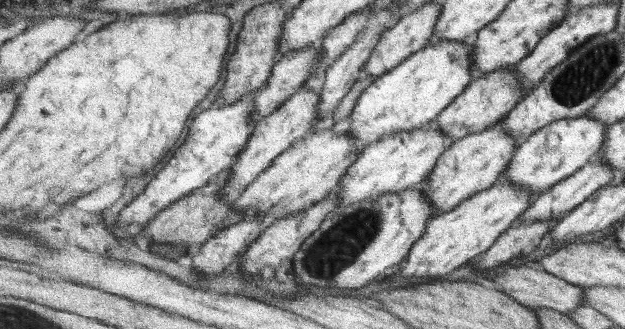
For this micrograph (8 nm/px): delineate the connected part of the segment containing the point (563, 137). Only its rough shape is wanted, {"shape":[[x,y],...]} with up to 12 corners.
{"shape":[[557,120],[515,150],[503,178],[541,194],[598,158],[607,126]]}

